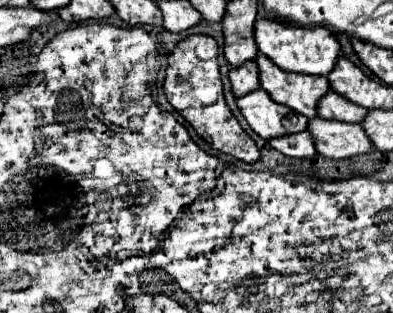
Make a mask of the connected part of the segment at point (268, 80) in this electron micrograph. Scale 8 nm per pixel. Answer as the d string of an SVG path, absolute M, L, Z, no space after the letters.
M264 54L256 56L256 64L260 68L260 86L274 102L294 108L294 112L306 118L318 116L318 102L330 90L326 78L284 72Z

